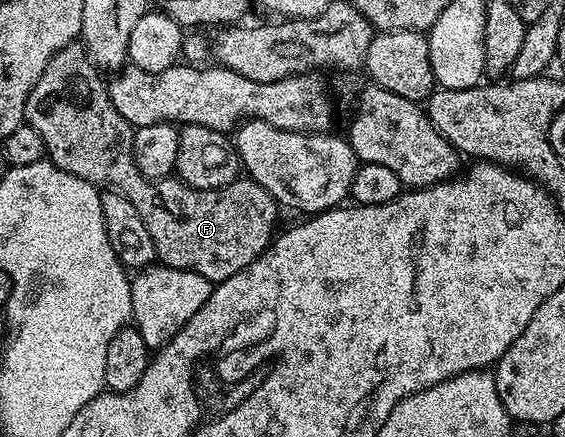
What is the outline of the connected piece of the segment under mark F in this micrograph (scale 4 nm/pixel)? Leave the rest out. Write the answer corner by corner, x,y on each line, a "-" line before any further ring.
75,42
57,52
52,58
52,62
48,62
44,74
40,74
36,86
32,86
32,90
28,94
28,102
26,103
25,123
30,124
32,130
36,130
36,134
40,134
40,138
44,138
44,146
46,147
46,156
48,159
60,170
64,170
76,178
84,178
89,184
93,184
99,189
118,192
120,195
126,196
128,202
132,202
136,210
139,211
140,218
147,224
148,232
155,243
157,259
161,263
167,264
169,268
179,268
180,270
195,272
204,278
208,278
211,282
217,282
232,278
232,274
236,274
248,267
270,245
271,240
276,235
274,223
278,220
278,212
280,213
278,201
272,198
272,194
268,194
268,190
264,190
264,186
260,186
256,181
249,178
239,178
226,188
188,188
177,178
147,178
134,161
134,128
128,121
122,119
122,115
116,110
116,106
112,106
112,98
110,97
107,81
105,79
101,80
98,76
101,76
99,69
91,64
85,47
81,43

